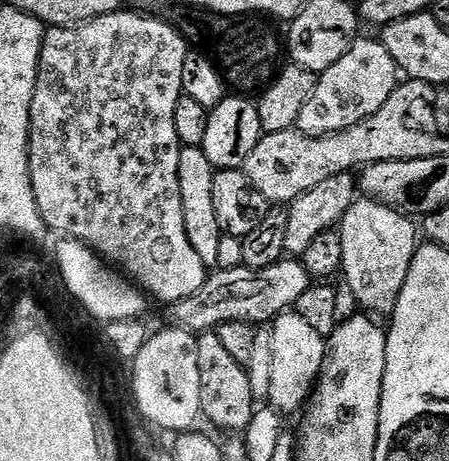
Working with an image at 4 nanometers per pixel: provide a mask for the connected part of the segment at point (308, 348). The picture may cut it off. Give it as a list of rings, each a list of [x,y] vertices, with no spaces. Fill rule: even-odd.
[[[285,313],[277,316],[270,327],[274,361],[271,362],[270,397],[273,408],[300,407],[309,402],[310,396],[320,378],[320,370],[326,354],[325,336],[314,333],[300,315]]]

